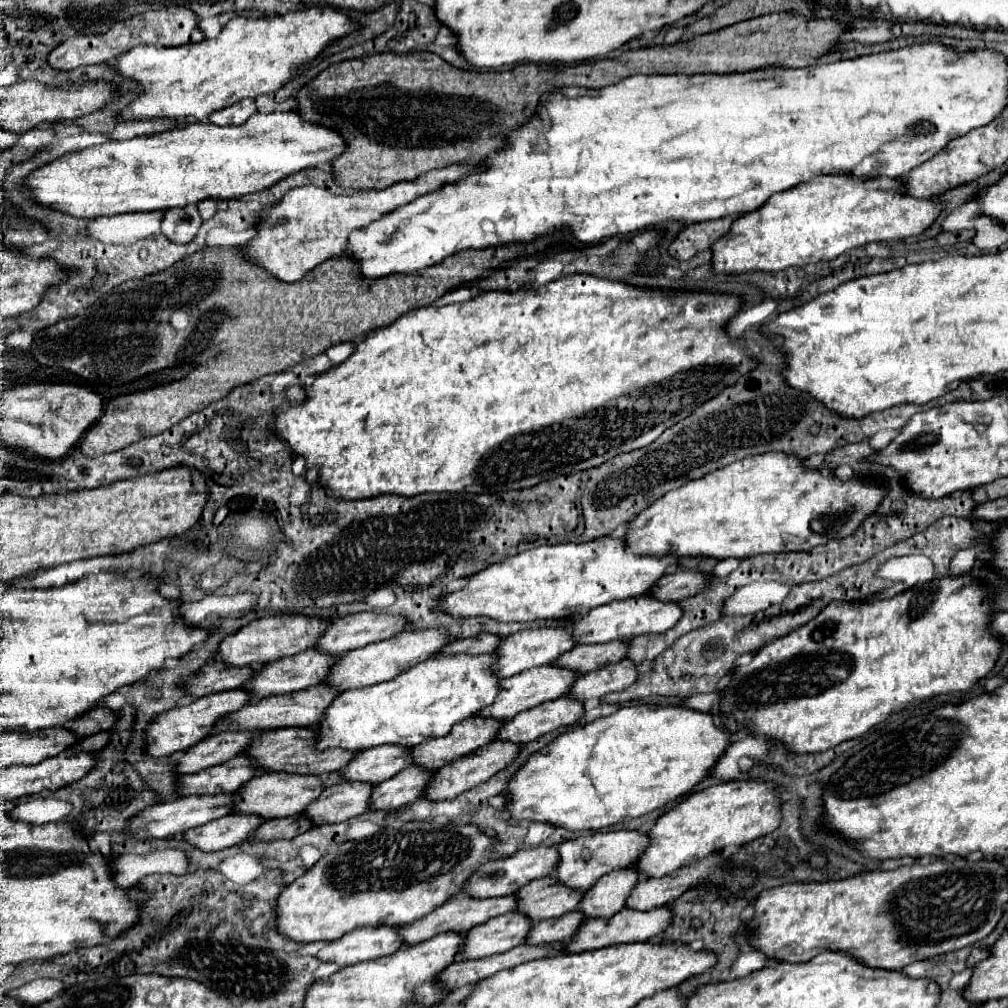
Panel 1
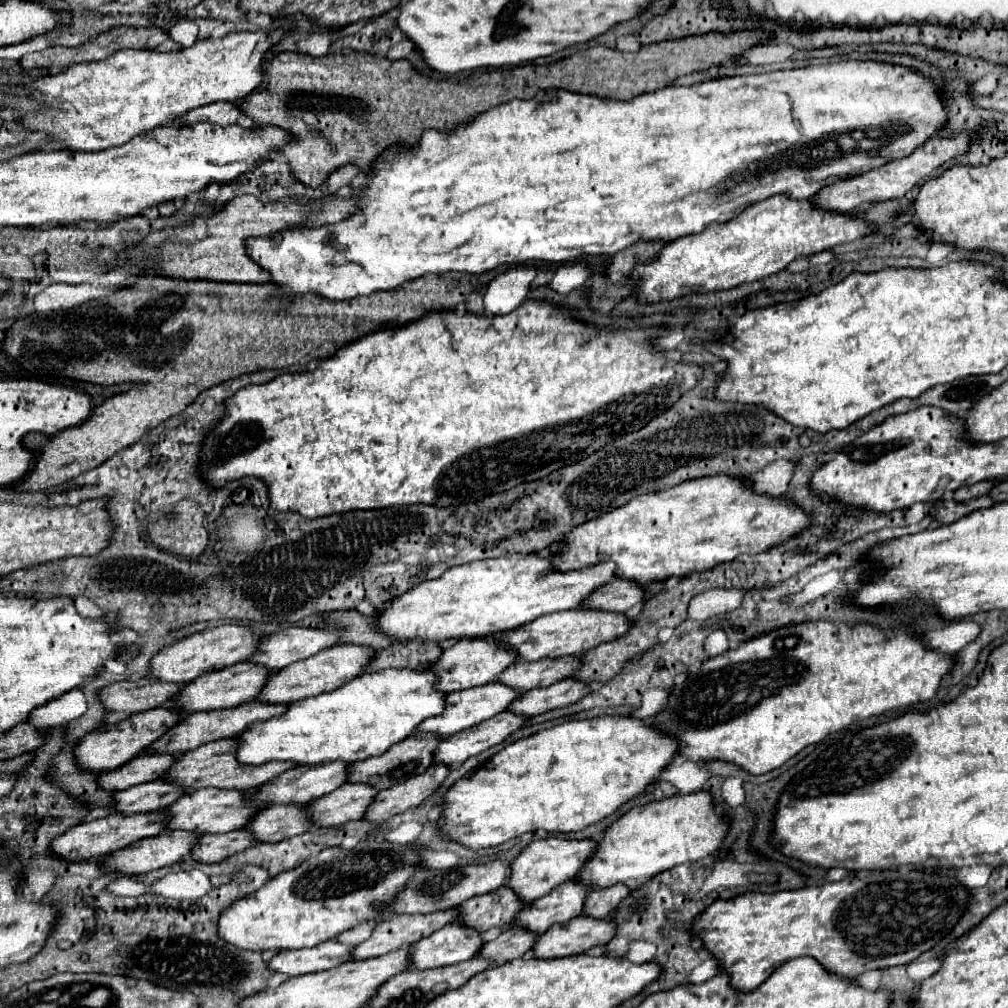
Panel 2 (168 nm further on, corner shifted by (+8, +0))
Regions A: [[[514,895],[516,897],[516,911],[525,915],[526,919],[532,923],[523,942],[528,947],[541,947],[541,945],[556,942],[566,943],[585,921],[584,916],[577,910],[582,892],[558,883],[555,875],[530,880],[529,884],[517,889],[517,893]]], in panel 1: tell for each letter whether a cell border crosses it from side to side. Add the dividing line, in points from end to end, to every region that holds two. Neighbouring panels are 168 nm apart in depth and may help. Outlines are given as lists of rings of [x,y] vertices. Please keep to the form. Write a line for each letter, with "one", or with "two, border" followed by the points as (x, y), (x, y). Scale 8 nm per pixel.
A: two, border (576, 909), (554, 917), (532, 923)

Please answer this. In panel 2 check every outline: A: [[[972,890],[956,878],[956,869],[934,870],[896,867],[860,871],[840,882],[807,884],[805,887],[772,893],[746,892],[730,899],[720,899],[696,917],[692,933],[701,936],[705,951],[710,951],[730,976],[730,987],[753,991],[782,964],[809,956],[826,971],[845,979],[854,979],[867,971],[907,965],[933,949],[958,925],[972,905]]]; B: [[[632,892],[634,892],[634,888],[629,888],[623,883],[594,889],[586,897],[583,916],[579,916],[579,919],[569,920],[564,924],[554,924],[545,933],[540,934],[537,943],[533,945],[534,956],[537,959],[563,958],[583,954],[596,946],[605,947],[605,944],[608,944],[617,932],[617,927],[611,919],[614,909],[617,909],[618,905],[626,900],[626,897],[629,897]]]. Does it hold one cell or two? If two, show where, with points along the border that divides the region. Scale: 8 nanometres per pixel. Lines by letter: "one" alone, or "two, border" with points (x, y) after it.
A: one
B: two, border (584, 915), (592, 917), (608, 916), (610, 918)

